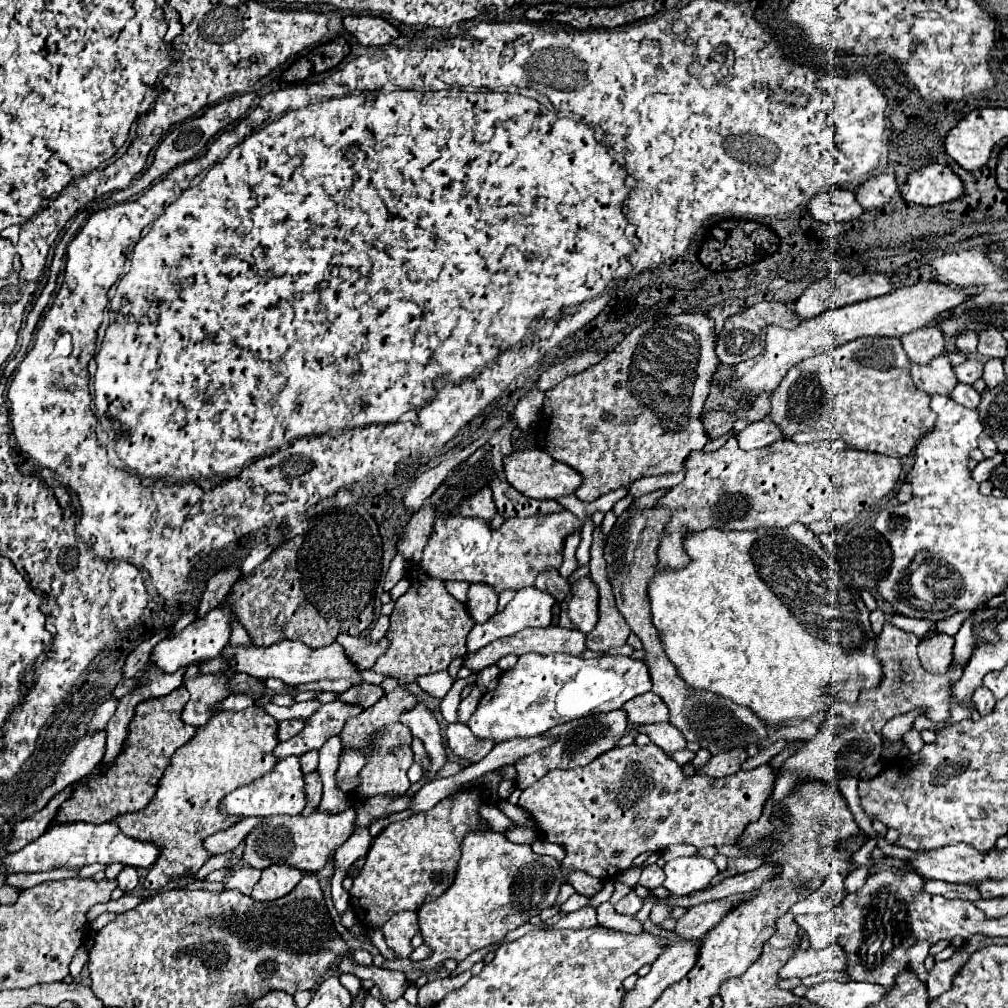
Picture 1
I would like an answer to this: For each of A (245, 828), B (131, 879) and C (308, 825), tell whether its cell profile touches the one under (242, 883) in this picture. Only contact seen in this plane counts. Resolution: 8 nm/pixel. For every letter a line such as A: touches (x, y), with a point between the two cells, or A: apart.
A: apart
B: apart
C: touches (253, 867)

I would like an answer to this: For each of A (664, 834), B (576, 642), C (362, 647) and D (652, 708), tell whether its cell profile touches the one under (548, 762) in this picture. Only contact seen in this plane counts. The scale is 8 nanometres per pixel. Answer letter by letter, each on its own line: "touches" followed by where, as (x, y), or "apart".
A: touches (569, 768)
B: apart
C: apart
D: touches (627, 716)

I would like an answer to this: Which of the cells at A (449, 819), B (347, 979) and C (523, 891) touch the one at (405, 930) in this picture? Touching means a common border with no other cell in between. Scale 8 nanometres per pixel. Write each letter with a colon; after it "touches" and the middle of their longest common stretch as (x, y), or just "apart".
A: touches (395, 914)
B: apart
C: touches (417, 920)

